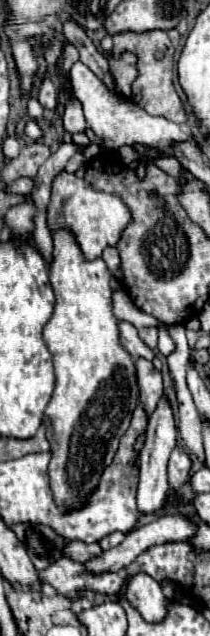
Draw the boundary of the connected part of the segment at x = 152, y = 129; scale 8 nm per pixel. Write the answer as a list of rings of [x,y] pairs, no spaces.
[[[81,61],[73,65],[71,83],[73,83],[75,97],[83,105],[87,125],[95,131],[97,137],[103,139],[103,147],[107,147],[107,149],[117,151],[123,145],[139,143],[139,145],[157,149],[169,157],[169,155],[173,155],[173,145],[183,143],[183,141],[193,141],[191,131],[187,127],[171,123],[165,117],[153,117],[153,115],[145,113],[145,109],[141,109],[137,103],[133,103],[133,101],[129,101],[117,93],[109,93],[109,89],[105,89],[105,85],[97,79],[97,75],[87,65],[83,65]]]

